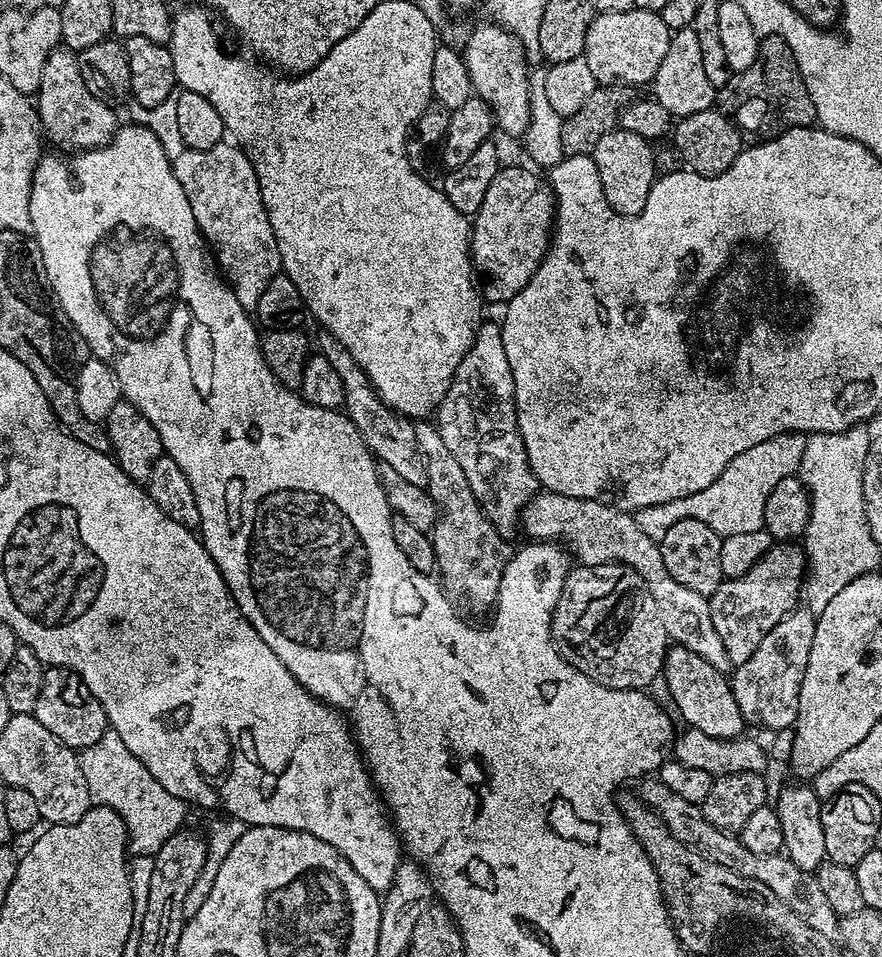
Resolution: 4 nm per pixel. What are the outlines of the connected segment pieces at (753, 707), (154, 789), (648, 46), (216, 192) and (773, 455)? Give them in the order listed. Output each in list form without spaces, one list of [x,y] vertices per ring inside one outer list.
[[[797,607],[796,611],[782,618],[782,622],[778,622],[778,626],[774,626],[774,630],[762,638],[762,642],[758,642],[758,650],[754,650],[746,662],[735,665],[730,676],[732,693],[738,702],[738,710],[749,725],[788,729],[795,725],[798,702],[802,698],[806,662],[812,658],[815,629],[816,617],[807,607]]]
[[[111,730],[104,732],[102,738],[98,738],[98,742],[94,742],[94,746],[79,749],[78,755],[82,766],[82,778],[86,778],[86,790],[90,790],[93,805],[109,808],[120,815],[128,831],[127,851],[133,857],[155,857],[156,851],[179,828],[185,827],[184,815],[190,811],[189,805],[174,794],[170,794],[170,790],[166,790],[166,786],[162,786],[162,782],[158,782],[158,778],[154,778],[154,774],[150,774],[150,770],[146,770],[146,766],[142,766],[142,762],[138,762],[138,758],[134,758],[134,754],[130,754],[130,750],[126,750],[126,742],[122,742],[122,738],[118,738],[116,732]]]
[[[632,8],[628,12],[602,12],[595,16],[590,22],[590,28],[586,30],[586,46],[584,47],[583,58],[590,66],[590,71],[594,73],[597,85],[600,86],[637,86],[636,84],[651,85],[652,79],[656,77],[658,66],[662,66],[662,58],[666,58],[666,50],[668,49],[668,41],[670,33],[666,22],[662,22],[659,12],[648,12],[645,8]]]
[[[221,142],[210,150],[184,148],[177,156],[173,155],[171,161],[171,179],[176,179],[177,186],[184,191],[183,203],[188,204],[190,210],[194,210],[194,222],[214,257],[215,267],[231,288],[234,298],[238,298],[240,305],[245,310],[255,310],[258,298],[262,298],[266,286],[270,286],[272,279],[282,272],[278,242],[274,238],[274,230],[262,202],[256,167],[250,163],[244,149],[232,142]]]
[[[790,432],[766,438],[766,442],[750,446],[750,450],[742,450],[742,454],[731,460],[726,470],[722,470],[722,474],[718,474],[718,478],[714,478],[706,490],[698,490],[698,494],[690,494],[674,502],[635,509],[637,526],[642,534],[653,538],[664,536],[666,530],[674,526],[674,522],[683,520],[706,522],[706,526],[710,526],[710,530],[714,530],[721,538],[730,534],[750,534],[750,530],[763,528],[766,498],[770,498],[770,490],[774,490],[782,478],[797,475],[804,441],[805,437],[801,433]]]

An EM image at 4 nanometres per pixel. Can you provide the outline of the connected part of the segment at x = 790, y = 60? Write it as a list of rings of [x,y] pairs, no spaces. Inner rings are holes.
[[[765,36],[758,46],[758,58],[754,58],[747,70],[729,75],[728,85],[719,89],[718,111],[731,119],[741,133],[748,132],[752,138],[771,138],[779,136],[781,132],[788,132],[791,128],[806,128],[816,120],[816,107],[806,90],[806,82],[794,62],[794,54],[790,46],[777,36]]]

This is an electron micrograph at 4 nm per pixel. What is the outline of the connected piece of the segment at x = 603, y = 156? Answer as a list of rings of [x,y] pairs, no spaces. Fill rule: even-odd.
[[[617,126],[602,134],[598,146],[590,153],[590,163],[598,170],[602,182],[602,194],[606,194],[606,202],[619,216],[637,216],[646,206],[652,183],[658,178],[652,148],[653,145],[638,134]]]

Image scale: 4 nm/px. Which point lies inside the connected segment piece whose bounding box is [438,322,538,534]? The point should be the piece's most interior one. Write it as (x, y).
(489, 448)

